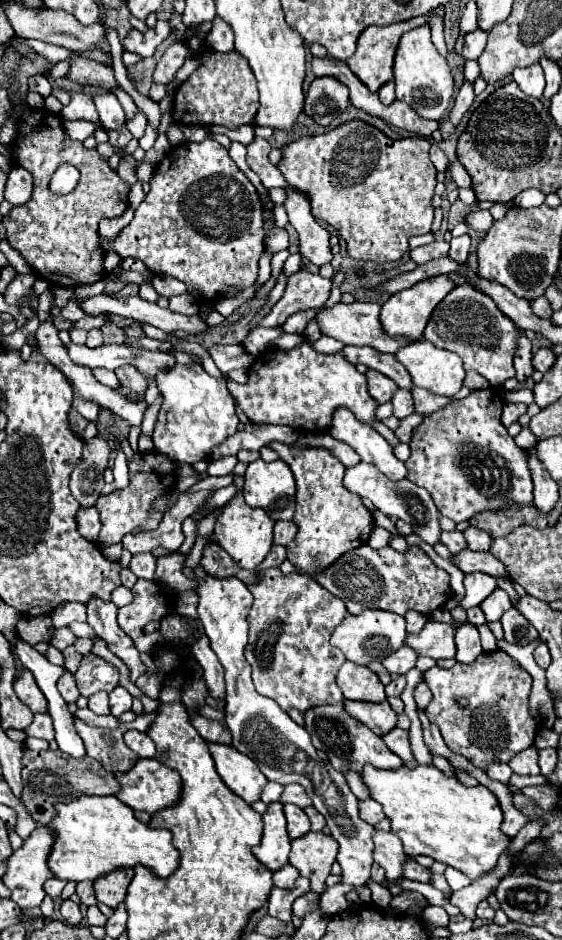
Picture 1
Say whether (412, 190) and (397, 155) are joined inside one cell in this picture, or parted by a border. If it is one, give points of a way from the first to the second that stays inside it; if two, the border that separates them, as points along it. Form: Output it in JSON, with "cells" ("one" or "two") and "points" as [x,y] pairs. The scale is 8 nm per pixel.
{"cells":"one","points":[[406,177]]}

